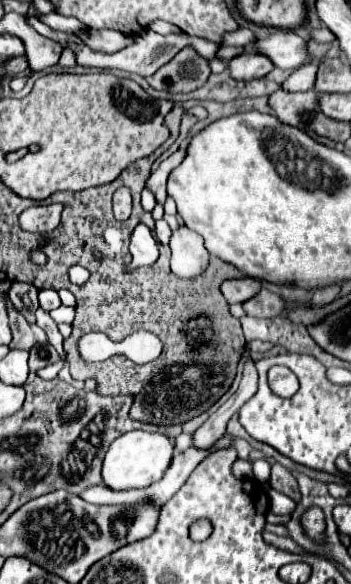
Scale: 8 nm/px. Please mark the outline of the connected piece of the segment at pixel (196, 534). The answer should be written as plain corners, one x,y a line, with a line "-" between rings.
201,518
201,520
197,520
197,522
191,526
189,536
191,536
191,540
205,540
205,536
211,534
211,530
213,530
211,522
205,520
205,518

